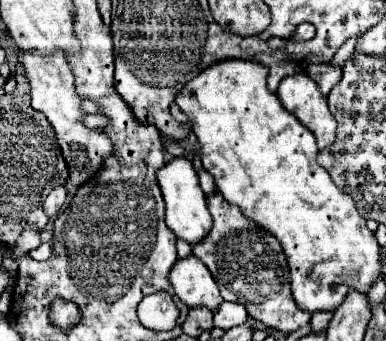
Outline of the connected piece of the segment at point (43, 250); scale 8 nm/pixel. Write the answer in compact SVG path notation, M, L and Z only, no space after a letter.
M44 242L44 244L40 244L36 250L30 250L28 252L28 256L30 258L34 258L34 260L48 260L50 256L52 256L52 246L50 246L50 242Z

